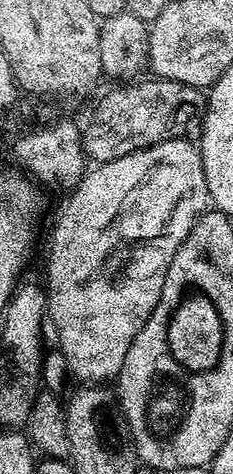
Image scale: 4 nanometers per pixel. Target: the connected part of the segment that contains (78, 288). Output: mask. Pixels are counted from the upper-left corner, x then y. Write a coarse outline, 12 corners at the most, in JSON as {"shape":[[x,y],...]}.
{"shape":[[201,149],[87,169],[50,234],[71,375],[117,379],[210,202]]}

